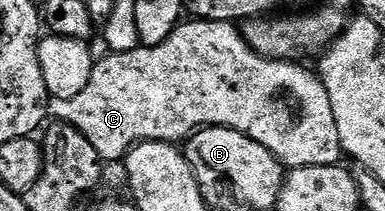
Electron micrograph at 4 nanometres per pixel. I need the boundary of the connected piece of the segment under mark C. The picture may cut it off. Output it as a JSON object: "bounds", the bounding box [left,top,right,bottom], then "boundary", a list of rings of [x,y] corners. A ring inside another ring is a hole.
{"bounds":[50,18,326,169],"boundary":[[[188,18],[179,24],[158,46],[149,48],[147,46],[137,46],[129,52],[113,52],[104,54],[104,57],[97,59],[92,66],[90,82],[86,82],[86,87],[79,94],[74,94],[74,98],[62,98],[61,100],[52,100],[50,112],[53,117],[61,124],[74,126],[82,134],[86,134],[90,146],[98,150],[101,161],[108,160],[123,161],[128,155],[132,145],[139,144],[142,140],[165,140],[168,144],[187,141],[193,132],[201,128],[233,128],[266,146],[274,158],[278,158],[285,169],[305,168],[306,166],[322,166],[326,163],[324,156],[324,120],[326,124],[326,93],[324,90],[324,81],[320,79],[315,71],[307,72],[300,65],[300,62],[291,60],[278,60],[271,56],[263,56],[261,52],[256,52],[244,38],[243,31],[235,23],[227,20],[201,20],[199,18]]]}

